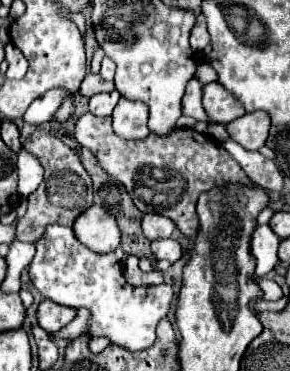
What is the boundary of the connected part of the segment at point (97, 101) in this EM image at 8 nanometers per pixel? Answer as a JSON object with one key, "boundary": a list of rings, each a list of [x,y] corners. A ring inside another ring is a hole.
{"boundary":[[[109,91],[109,93],[97,93],[89,99],[89,111],[93,115],[99,115],[99,117],[109,117],[119,101],[119,91]]]}

